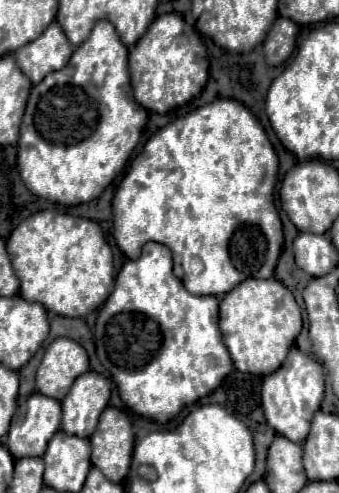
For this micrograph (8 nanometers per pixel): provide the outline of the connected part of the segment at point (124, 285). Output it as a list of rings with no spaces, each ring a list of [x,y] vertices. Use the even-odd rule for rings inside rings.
[[[145,243],[139,259],[123,265],[113,293],[99,311],[95,347],[133,413],[167,423],[183,407],[215,391],[233,371],[217,329],[217,307],[215,297],[191,295],[183,287],[173,275],[171,249],[161,243]]]

